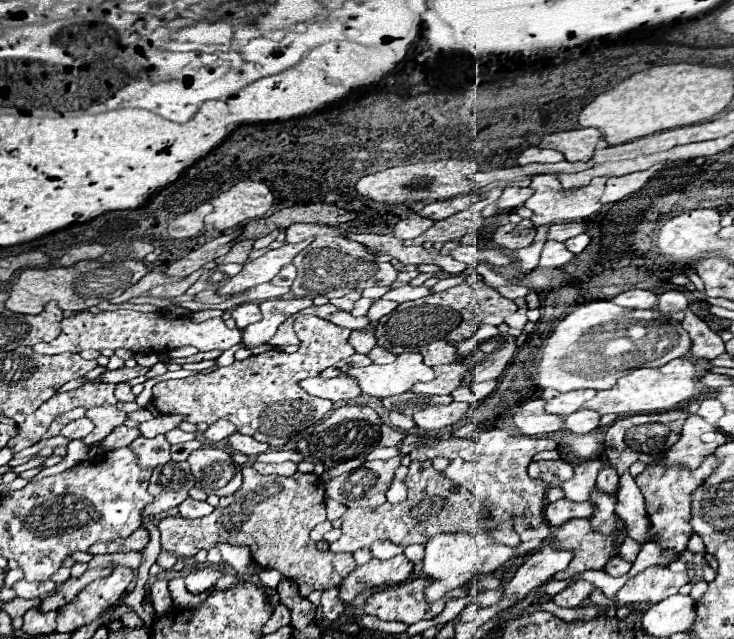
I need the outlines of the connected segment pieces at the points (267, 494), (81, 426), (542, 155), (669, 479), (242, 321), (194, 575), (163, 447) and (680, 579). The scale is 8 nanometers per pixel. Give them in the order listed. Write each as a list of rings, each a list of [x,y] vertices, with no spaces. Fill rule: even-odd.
[[[250,466],[242,468],[242,476],[244,482],[240,490],[228,498],[220,498],[220,504],[212,514],[196,520],[186,520],[180,516],[162,518],[158,522],[162,548],[182,558],[190,558],[196,556],[194,550],[210,550],[216,542],[242,544],[250,548],[252,560],[260,568],[276,568],[286,578],[296,580],[304,598],[314,590],[340,586],[342,580],[356,568],[354,558],[338,556],[338,560],[334,560],[330,552],[316,550],[314,542],[308,536],[314,524],[326,520],[324,484],[320,482],[320,478],[302,472],[296,472],[288,478],[262,476]]]
[[[78,418],[78,420],[68,422],[68,424],[60,430],[60,434],[66,436],[68,440],[74,440],[74,438],[84,438],[86,434],[90,434],[92,428],[94,428],[94,424],[92,424],[88,418]]]
[[[532,146],[532,148],[526,148],[520,156],[518,156],[518,164],[522,164],[522,166],[526,166],[526,164],[530,164],[530,162],[562,162],[564,160],[564,156],[558,152],[558,150],[544,150],[544,148],[536,148],[536,146]]]
[[[712,454],[696,470],[684,470],[684,466],[646,466],[646,470],[636,478],[638,488],[646,500],[646,512],[650,518],[648,540],[660,542],[664,548],[684,552],[692,536],[690,514],[692,514],[692,492],[718,468],[718,456]]]
[[[246,302],[246,304],[240,304],[232,310],[232,318],[236,320],[236,326],[238,328],[246,328],[248,324],[254,324],[258,322],[258,318],[262,318],[260,314],[260,306],[256,302]]]
[[[200,566],[194,568],[188,576],[186,576],[186,588],[192,594],[200,594],[208,588],[212,588],[212,584],[216,584],[226,572],[220,566]]]
[[[156,436],[156,438],[136,438],[130,448],[134,450],[134,454],[138,454],[138,464],[140,466],[162,466],[170,460],[170,444],[164,440],[164,436]]]
[[[650,566],[644,572],[630,578],[616,594],[614,598],[600,600],[600,590],[594,590],[590,594],[590,602],[594,606],[626,606],[634,602],[646,602],[656,604],[672,594],[678,594],[680,588],[688,582],[686,572],[672,572],[668,566]]]

